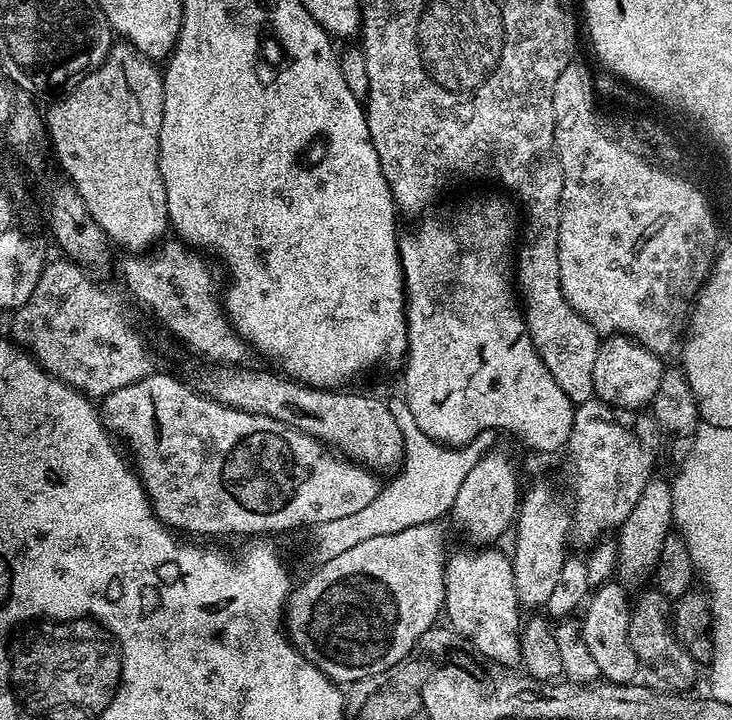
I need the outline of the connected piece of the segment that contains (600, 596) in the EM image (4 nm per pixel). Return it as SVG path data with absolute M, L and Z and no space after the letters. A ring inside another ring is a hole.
M605 582L595 589L589 595L586 601L586 607L583 609L582 617L579 621L582 630L582 638L586 642L586 646L590 649L590 654L594 658L594 662L598 662L598 670L601 677L609 684L631 684L638 676L638 660L634 656L633 647L630 646L630 618L633 605L628 598L629 589L620 582Z

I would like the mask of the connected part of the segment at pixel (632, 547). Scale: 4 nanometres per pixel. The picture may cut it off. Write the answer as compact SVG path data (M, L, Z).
M653 478L646 482L646 490L638 498L630 518L622 522L618 529L616 549L618 550L618 576L625 585L640 584L651 577L656 570L656 563L662 554L662 546L673 531L672 522L672 486L667 479Z

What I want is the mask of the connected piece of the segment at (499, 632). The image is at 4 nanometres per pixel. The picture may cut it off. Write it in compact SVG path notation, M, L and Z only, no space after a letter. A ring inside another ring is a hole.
M472 546L469 549L469 552L456 552L453 556L451 553L444 565L444 612L446 620L448 616L447 623L485 660L505 666L519 665L522 609L514 590L511 559L507 555L503 556L496 546Z

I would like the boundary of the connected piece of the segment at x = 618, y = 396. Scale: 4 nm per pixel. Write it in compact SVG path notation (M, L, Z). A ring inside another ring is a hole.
M627 336L601 339L598 358L594 358L594 393L605 404L610 404L617 410L647 409L662 383L665 367L665 361L661 357Z

